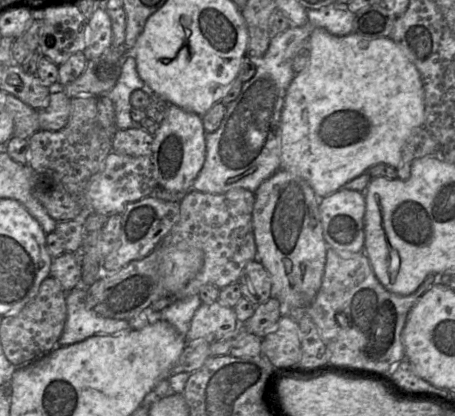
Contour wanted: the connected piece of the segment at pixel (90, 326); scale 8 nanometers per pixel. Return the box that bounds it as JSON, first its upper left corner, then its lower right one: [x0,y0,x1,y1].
[57,288,130,347]

